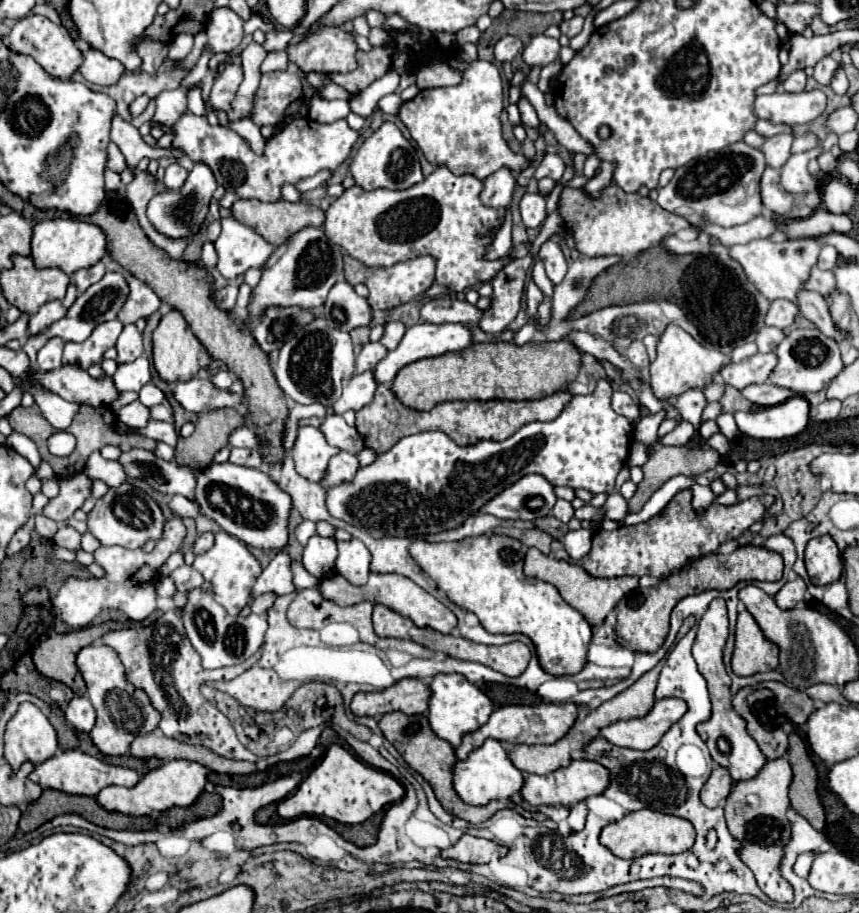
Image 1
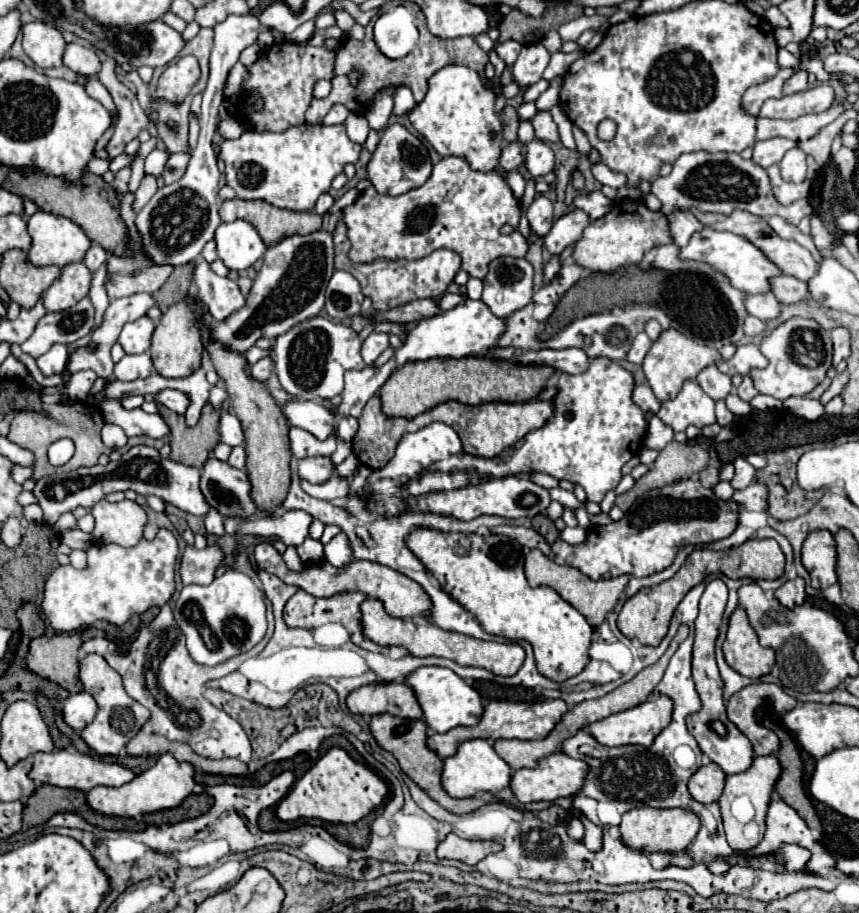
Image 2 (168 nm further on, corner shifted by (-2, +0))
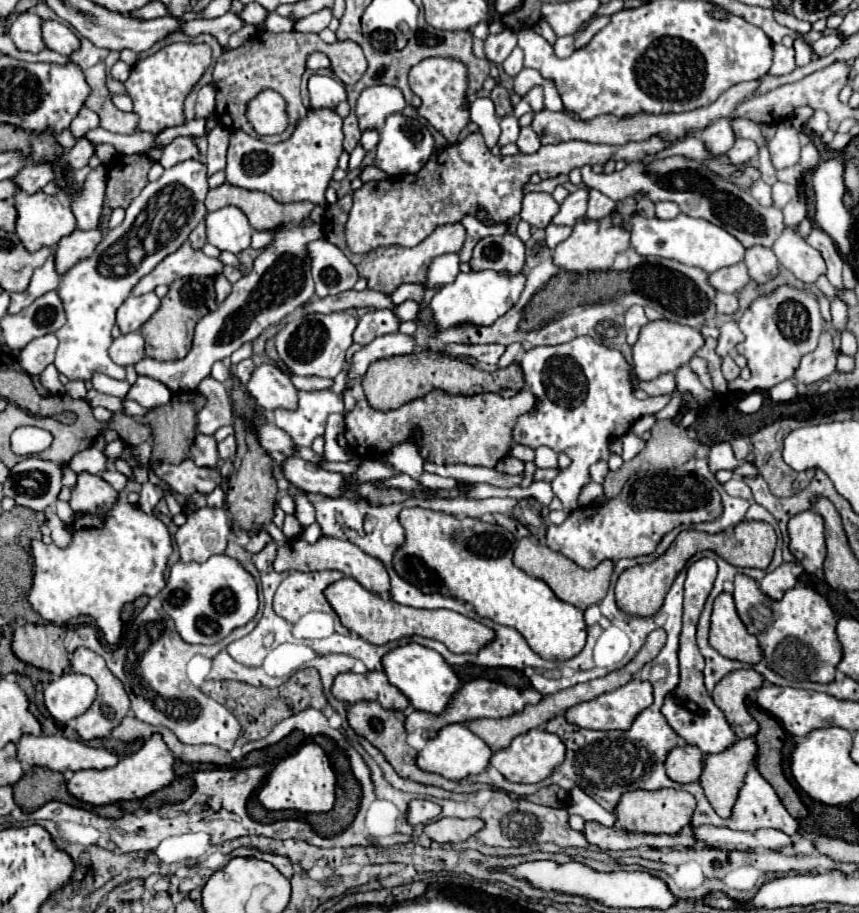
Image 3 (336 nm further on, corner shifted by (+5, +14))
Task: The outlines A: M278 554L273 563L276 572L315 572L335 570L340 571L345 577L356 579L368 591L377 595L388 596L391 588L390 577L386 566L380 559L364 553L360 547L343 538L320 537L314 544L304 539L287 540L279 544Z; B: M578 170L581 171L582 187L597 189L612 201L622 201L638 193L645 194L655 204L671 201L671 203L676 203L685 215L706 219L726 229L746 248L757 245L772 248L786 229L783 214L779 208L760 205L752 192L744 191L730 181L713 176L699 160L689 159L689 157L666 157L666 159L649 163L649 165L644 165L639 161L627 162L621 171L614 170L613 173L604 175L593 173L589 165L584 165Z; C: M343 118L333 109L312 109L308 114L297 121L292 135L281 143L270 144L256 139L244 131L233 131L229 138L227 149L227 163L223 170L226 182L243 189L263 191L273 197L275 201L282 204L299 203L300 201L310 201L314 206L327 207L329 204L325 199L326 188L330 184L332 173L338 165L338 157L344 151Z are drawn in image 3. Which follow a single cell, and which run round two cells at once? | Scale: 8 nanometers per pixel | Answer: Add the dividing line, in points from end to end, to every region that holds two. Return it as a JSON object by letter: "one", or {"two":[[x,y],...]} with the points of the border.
{"A":"one","B":"one","C":"one"}

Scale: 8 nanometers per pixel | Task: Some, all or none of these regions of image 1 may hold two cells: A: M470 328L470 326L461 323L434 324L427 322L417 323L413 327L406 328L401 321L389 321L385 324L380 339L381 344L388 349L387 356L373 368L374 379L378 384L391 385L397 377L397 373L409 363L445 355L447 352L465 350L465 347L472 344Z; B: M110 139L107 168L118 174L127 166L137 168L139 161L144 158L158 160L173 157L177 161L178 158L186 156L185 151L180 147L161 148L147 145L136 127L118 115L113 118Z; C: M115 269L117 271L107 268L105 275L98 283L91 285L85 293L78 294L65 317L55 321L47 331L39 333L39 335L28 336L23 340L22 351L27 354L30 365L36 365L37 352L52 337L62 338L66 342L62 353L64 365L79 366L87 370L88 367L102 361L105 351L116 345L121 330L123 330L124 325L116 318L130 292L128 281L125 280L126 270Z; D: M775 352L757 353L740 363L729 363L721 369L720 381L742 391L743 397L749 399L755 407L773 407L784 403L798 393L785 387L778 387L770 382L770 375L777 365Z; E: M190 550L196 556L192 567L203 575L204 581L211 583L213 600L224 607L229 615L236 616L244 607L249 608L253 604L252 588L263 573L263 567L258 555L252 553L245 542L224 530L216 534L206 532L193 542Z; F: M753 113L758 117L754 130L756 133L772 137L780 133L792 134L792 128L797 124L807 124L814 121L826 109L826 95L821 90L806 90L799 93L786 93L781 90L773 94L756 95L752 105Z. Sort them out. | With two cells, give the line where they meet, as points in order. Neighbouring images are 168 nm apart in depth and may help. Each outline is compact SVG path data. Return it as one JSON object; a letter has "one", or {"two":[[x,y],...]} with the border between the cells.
{"A":{"two":[[406,328],[398,345],[388,351]]},"B":{"two":[[111,142],[120,150],[128,165]]},"C":{"two":[[115,318],[101,322],[83,340],[66,342]]},"D":{"two":[[769,380],[751,384],[742,391]]},"E":{"two":[[214,534],[211,546],[203,553],[195,555]]},"F":{"two":[[758,119],[767,119],[776,124],[785,124],[792,127]]}}

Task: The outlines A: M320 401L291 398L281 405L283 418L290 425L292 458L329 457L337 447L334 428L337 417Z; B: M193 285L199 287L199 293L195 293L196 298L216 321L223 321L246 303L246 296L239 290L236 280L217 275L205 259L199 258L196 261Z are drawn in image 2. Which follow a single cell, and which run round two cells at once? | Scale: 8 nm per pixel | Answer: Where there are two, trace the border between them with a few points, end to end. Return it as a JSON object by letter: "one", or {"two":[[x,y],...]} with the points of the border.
{"A":{"two":[[290,426],[303,428],[321,439],[329,434],[333,435]]},"B":"one"}

